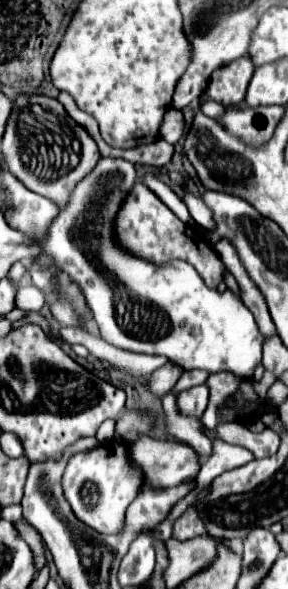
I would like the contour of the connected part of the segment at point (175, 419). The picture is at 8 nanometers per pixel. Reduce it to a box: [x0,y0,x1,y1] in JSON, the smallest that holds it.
[165,394,211,460]

